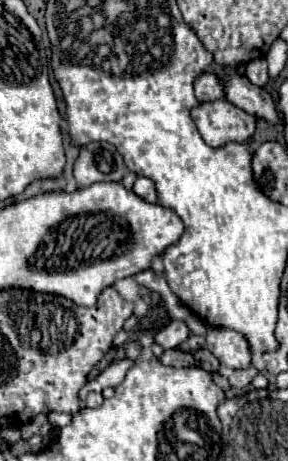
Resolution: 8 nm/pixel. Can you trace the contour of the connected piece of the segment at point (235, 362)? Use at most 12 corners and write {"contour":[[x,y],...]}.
{"contour":[[213,328],[205,348],[227,368],[251,368],[251,346]]}

